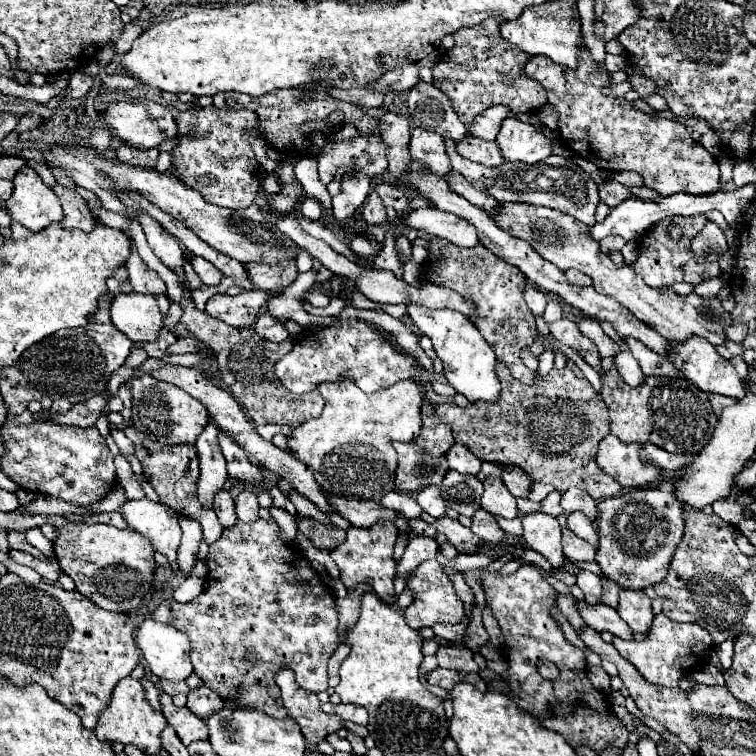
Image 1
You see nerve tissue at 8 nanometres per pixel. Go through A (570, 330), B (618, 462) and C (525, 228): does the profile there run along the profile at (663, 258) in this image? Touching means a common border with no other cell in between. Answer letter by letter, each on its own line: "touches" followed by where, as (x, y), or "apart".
A: apart
B: apart
C: touches (645, 282)

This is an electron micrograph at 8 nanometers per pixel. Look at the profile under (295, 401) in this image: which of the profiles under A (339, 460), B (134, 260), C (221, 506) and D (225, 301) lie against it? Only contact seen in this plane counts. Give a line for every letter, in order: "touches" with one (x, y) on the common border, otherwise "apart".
A: touches (321, 411)
B: touches (151, 268)
C: apart
D: touches (226, 322)

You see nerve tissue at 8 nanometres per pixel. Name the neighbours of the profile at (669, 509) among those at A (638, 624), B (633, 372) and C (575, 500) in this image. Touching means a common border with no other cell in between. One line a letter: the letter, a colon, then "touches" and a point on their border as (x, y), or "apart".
A: touches (631, 588)
B: apart
C: touches (597, 510)

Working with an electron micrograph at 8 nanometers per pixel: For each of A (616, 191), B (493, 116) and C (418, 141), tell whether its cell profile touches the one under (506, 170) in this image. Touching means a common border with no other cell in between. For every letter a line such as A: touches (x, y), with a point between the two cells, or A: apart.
A: touches (598, 192)
B: apart
C: touches (447, 155)

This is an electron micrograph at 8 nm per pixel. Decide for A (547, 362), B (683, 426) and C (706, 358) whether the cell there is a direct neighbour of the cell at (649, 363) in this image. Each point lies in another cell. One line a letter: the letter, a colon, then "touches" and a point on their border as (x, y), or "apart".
A: apart
B: touches (663, 375)
C: touches (673, 364)

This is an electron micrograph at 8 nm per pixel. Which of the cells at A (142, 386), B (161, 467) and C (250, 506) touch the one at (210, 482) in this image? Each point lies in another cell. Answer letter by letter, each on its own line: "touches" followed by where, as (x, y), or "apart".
A: touches (202, 430)
B: touches (198, 478)
C: apart

